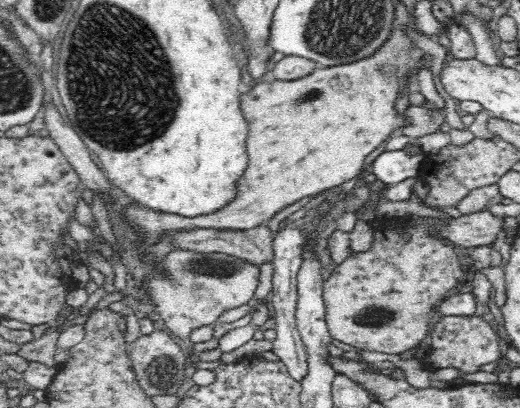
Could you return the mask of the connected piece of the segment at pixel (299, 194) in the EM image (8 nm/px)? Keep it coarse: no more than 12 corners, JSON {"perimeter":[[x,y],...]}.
{"perimeter":[[429,55],[372,57],[255,83],[235,195],[207,215],[117,209],[141,239],[248,230],[347,183],[404,125]]}

